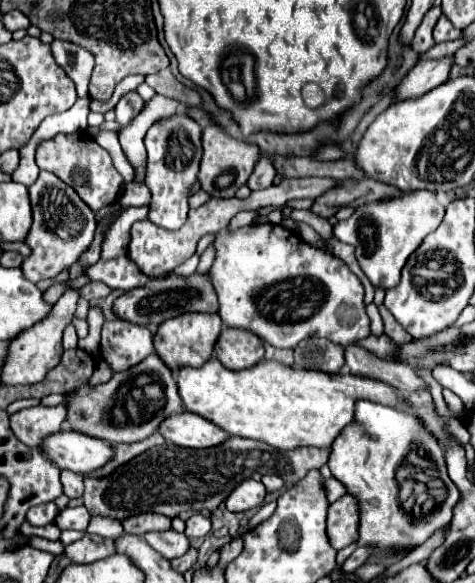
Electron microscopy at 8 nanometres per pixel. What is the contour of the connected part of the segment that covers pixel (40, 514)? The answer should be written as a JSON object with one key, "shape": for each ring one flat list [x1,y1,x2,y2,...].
{"shape":[[55,503,35,505,35,507,31,507,31,509,27,511,27,521,29,521,31,525,37,525,37,527,41,527,41,525,49,525,49,523,55,521,57,513,59,513,59,509,57,509]]}

